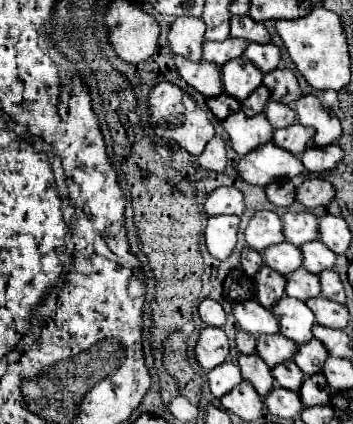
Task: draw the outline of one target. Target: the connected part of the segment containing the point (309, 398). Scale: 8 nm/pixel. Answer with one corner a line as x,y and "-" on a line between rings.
312,374
306,376
300,390
300,400
304,406
316,406
316,404
328,404
330,400
330,388
324,378
324,374

